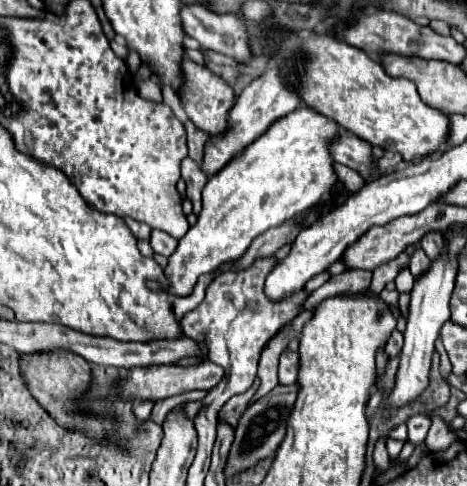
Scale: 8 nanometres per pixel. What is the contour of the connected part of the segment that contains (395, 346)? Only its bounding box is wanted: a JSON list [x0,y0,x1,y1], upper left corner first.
[384,329,402,357]

